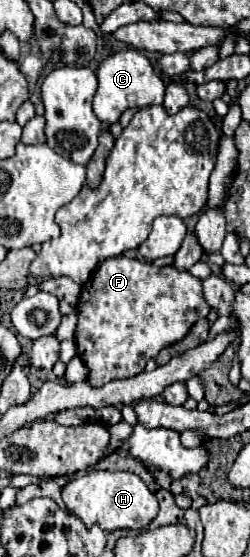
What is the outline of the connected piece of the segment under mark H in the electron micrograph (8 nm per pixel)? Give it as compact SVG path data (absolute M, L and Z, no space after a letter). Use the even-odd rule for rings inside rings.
M88 471L86 475L64 485L62 499L66 509L78 515L86 527L106 521L108 517L108 533L116 529L140 531L158 515L156 495L136 473L130 471Z

